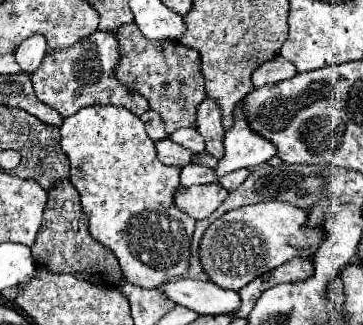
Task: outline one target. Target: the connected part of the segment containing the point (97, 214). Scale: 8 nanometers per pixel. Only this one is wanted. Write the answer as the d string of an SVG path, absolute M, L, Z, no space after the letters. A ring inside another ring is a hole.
M85 106L71 118L65 118L59 132L61 148L71 164L69 180L79 192L89 234L115 254L123 270L123 278L141 288L155 288L159 282L167 282L177 276L181 278L189 270L189 242L195 220L177 210L173 202L175 190L179 188L181 168L159 162L155 142L147 136L143 122L127 108Z

